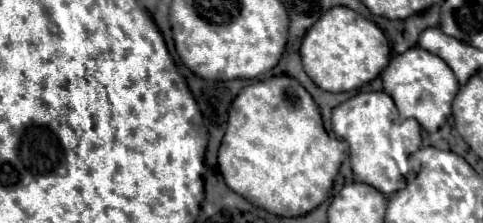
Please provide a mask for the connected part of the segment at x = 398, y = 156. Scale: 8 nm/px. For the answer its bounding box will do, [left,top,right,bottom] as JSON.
[332,91,420,195]

